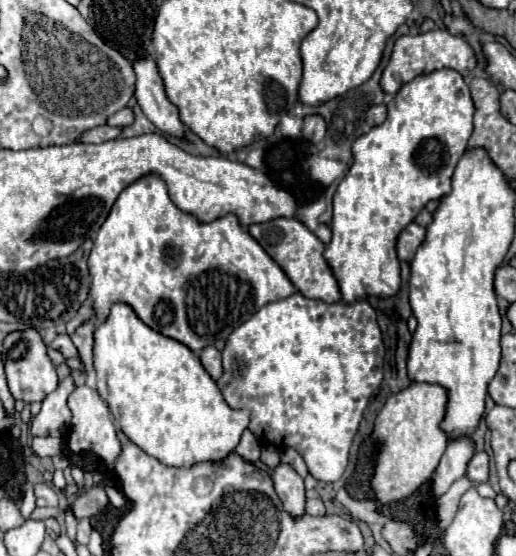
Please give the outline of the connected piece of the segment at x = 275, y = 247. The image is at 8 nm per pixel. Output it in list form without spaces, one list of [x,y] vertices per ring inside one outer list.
[[[276,218],[264,224],[254,224],[248,232],[256,238],[256,242],[264,248],[264,252],[286,272],[292,284],[306,296],[318,298],[324,302],[338,302],[340,290],[336,278],[332,276],[326,260],[324,260],[324,244],[296,218]]]

